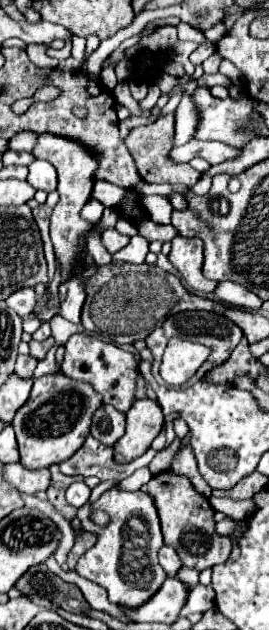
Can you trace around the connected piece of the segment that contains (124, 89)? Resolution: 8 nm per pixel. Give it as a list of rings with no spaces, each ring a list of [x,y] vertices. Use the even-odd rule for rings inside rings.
[[[128,82],[118,83],[113,90],[113,95],[119,104],[132,110],[132,114],[134,114],[134,116],[144,116],[144,118],[148,118],[148,116],[150,116],[150,112],[140,112],[140,108],[138,108],[136,100],[134,100],[131,95]]]

